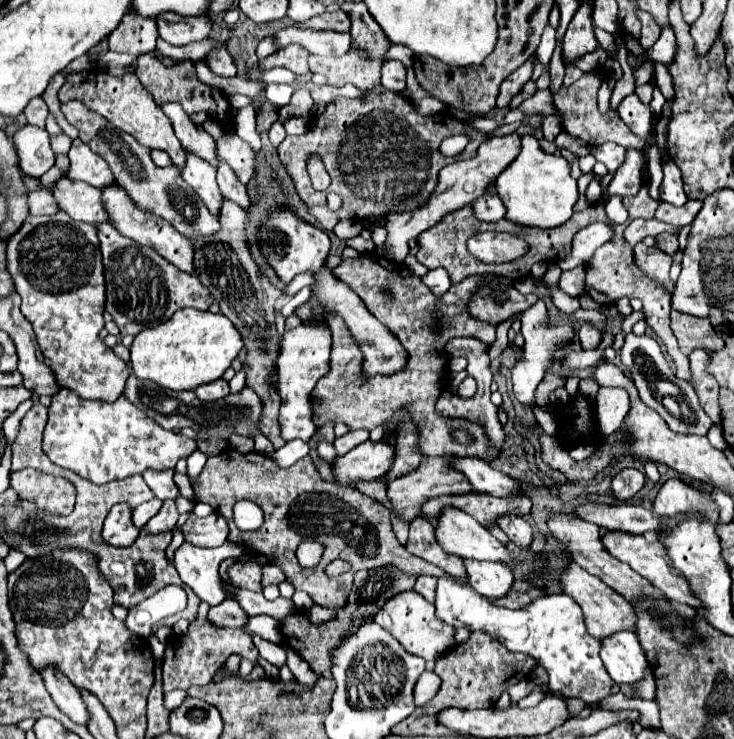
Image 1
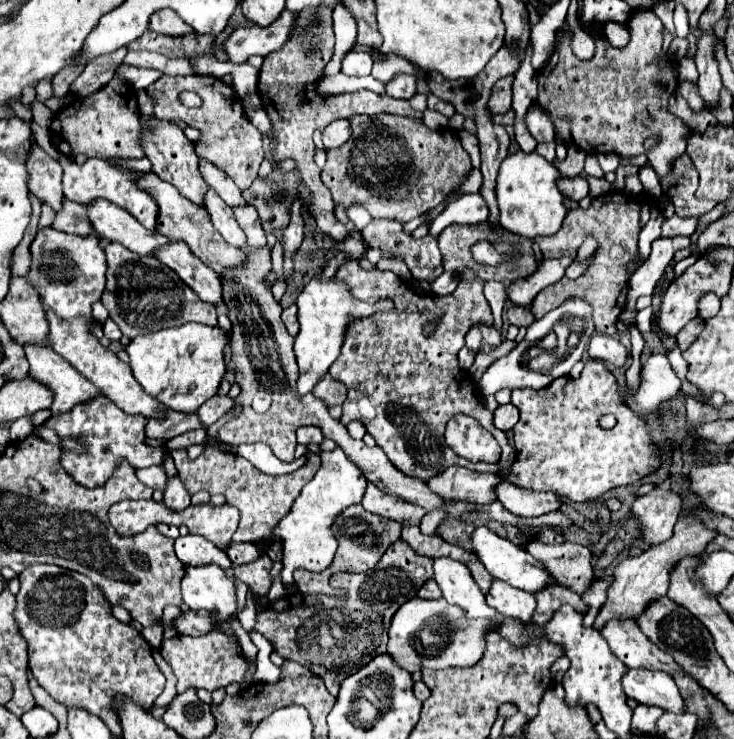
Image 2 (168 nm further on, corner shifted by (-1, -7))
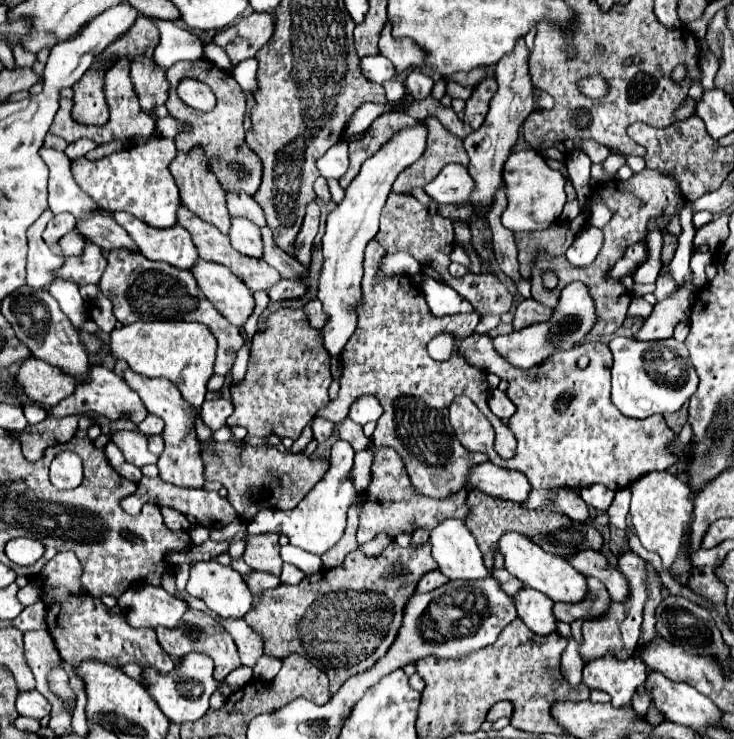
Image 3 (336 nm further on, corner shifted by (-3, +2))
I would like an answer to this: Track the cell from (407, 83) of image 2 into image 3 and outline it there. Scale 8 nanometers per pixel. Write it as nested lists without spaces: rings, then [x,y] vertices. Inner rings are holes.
[[[412,71],[410,77],[408,77],[408,81],[406,81],[406,85],[412,91],[414,99],[420,101],[420,99],[424,99],[424,97],[428,97],[432,93],[434,81],[428,75],[424,75],[422,71]]]

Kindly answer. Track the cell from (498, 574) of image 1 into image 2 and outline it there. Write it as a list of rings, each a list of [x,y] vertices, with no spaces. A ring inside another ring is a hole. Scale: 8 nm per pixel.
[[[492,580],[492,586],[486,592],[486,604],[502,612],[504,616],[518,618],[522,622],[530,622],[536,608],[532,594],[522,592],[520,588],[514,588],[502,580]]]

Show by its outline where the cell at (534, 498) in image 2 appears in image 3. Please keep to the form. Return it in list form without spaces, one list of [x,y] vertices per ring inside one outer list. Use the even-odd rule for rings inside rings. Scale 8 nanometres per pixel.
[[[558,489],[558,495],[554,499],[554,505],[560,507],[562,513],[566,513],[572,521],[578,523],[586,523],[590,519],[590,509],[584,503],[584,499],[580,495],[574,495],[570,489]]]

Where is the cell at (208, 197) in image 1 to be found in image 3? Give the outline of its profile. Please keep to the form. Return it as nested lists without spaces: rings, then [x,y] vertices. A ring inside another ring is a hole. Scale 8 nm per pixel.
[[[232,217],[232,227],[230,227],[230,243],[236,251],[262,259],[264,255],[264,243],[262,243],[262,233],[260,227],[256,227],[252,221],[244,217]]]

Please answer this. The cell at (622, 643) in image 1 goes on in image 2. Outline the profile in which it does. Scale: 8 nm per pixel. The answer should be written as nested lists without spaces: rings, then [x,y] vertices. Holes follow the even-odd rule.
[[[628,668],[622,676],[622,690],[640,704],[654,704],[670,712],[684,712],[678,686],[666,672],[650,672],[648,668]]]

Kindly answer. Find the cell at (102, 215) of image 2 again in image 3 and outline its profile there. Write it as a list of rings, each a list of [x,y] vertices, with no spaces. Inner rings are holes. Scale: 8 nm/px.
[[[114,213],[114,219],[132,235],[142,255],[152,261],[164,261],[172,267],[190,271],[196,265],[196,259],[200,259],[190,233],[180,225],[154,229],[130,213]]]

